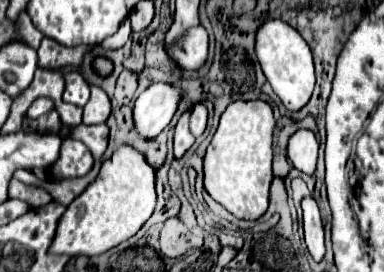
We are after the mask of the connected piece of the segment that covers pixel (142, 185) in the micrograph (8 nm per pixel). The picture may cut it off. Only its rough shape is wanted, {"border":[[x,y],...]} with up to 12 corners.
{"border":[[120,146],[66,208],[52,252],[94,256],[156,208],[156,170]]}

